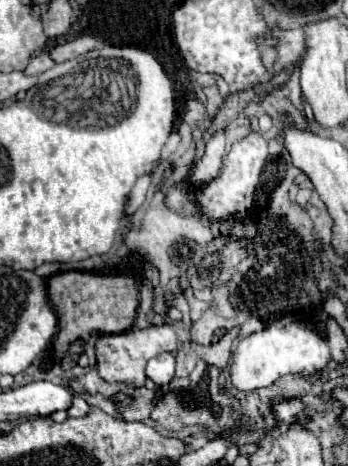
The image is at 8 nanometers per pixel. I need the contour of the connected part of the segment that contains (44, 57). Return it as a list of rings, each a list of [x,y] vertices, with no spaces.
[[[42,52],[42,54],[38,54],[38,56],[34,56],[34,58],[30,60],[30,64],[26,66],[24,74],[26,74],[26,76],[38,76],[38,74],[46,72],[46,70],[52,68],[52,66],[54,66],[54,62],[50,60],[50,56],[48,56],[46,52]]]

